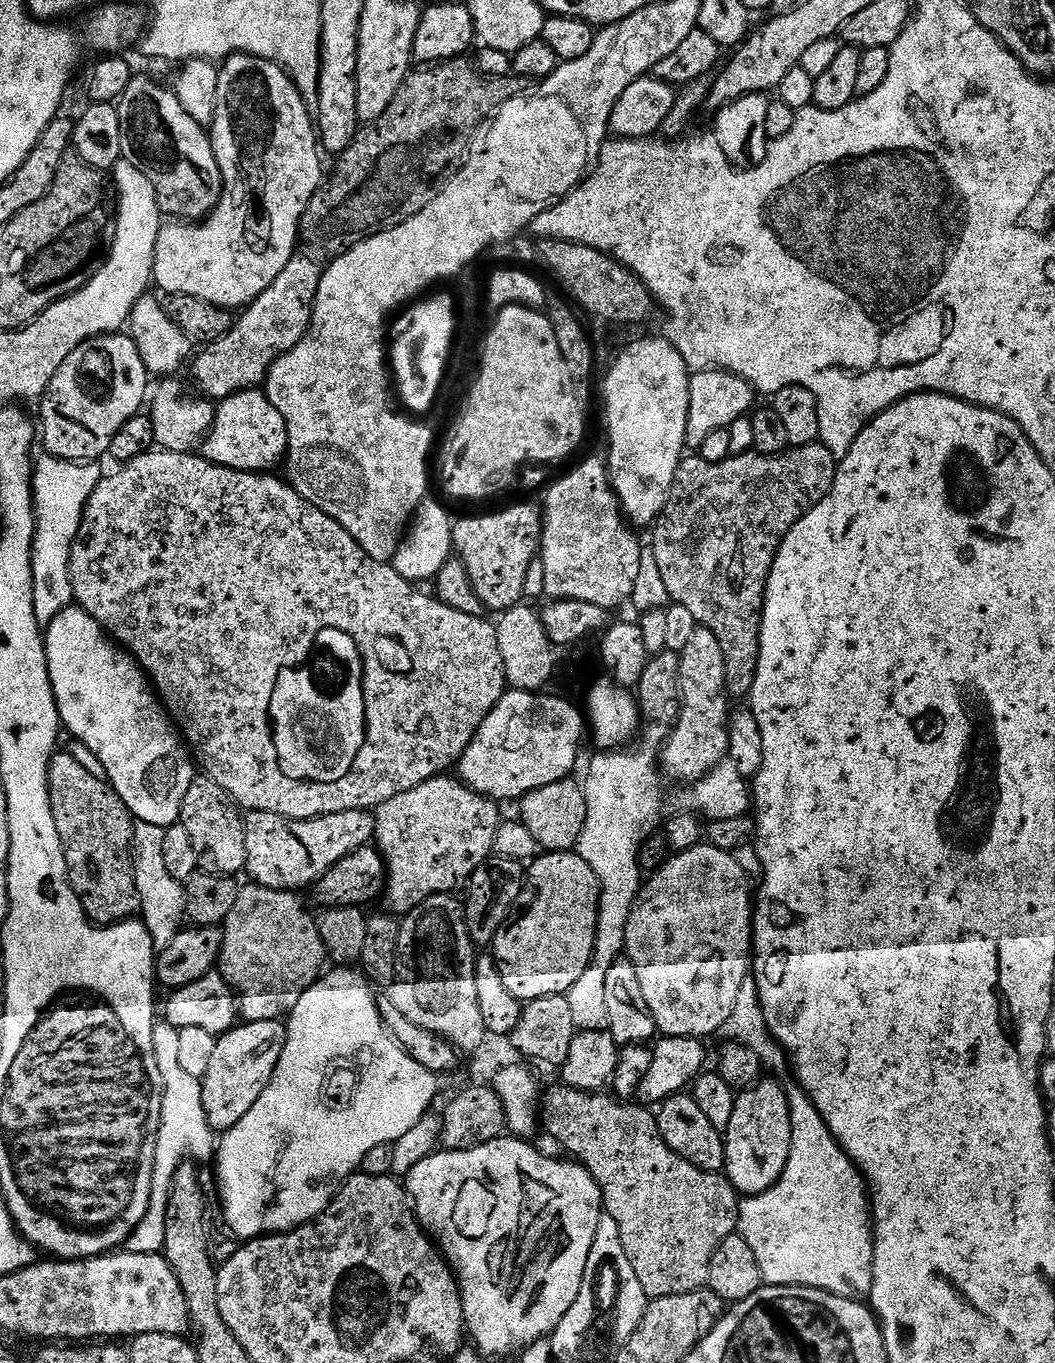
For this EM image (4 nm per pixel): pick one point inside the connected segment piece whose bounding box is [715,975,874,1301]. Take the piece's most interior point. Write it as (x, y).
(813, 1228)

